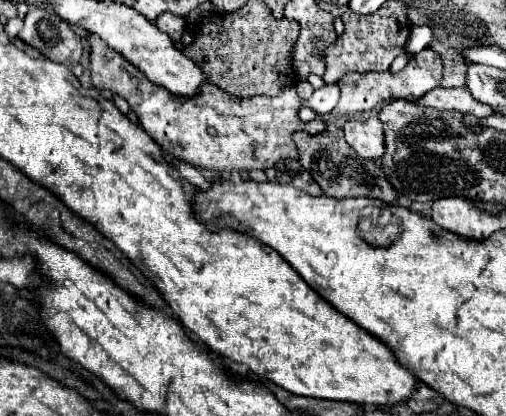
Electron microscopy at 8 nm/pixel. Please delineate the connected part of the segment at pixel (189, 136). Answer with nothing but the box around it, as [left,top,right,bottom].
[87,36,327,172]

